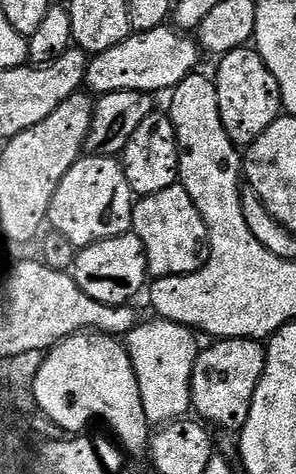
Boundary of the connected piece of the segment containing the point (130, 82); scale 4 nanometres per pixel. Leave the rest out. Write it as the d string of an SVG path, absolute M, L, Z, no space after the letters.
M162 25L150 31L131 33L119 45L111 45L111 49L92 56L89 60L89 67L85 70L84 86L90 87L88 90L97 97L116 91L148 91L150 93L165 91L165 93L169 93L173 88L178 87L188 75L192 75L198 70L197 62L200 59L203 59L203 52L196 38L182 33L172 26Z

